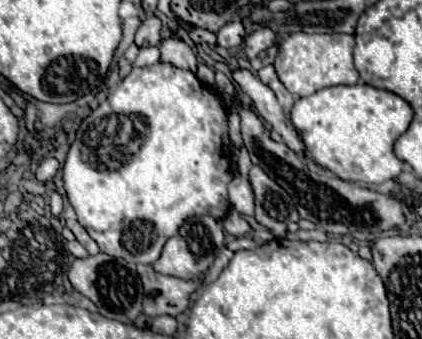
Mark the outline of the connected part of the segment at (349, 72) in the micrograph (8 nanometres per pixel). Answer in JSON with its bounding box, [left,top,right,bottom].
[274,33,358,97]

